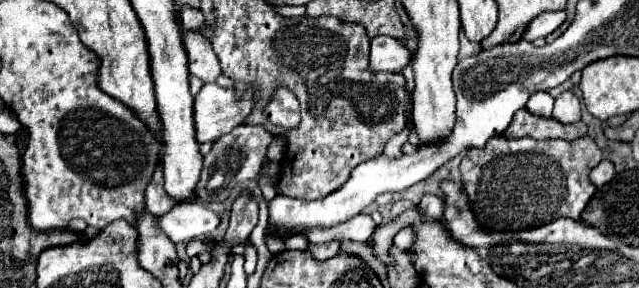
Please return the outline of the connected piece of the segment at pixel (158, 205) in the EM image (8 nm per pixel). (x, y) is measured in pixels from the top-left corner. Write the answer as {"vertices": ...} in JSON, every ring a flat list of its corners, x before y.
{"vertices":[[158,164,158,166,156,166,156,174,152,176,152,182,148,184,148,190,146,190,146,194,144,194,146,208,148,208,154,216,164,216,164,214,170,212,172,206,174,206,174,200,164,192,162,184,164,184,162,164]]}

